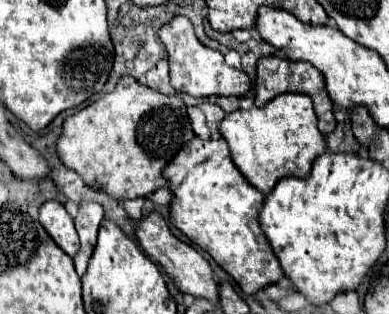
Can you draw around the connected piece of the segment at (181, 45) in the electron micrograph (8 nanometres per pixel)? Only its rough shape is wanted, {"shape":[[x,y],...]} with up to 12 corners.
{"shape":[[187,17],[159,29],[173,89],[243,97],[251,81],[199,43]]}

